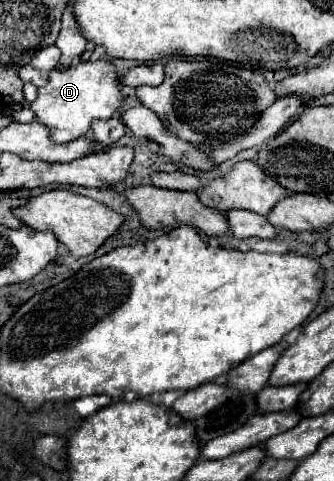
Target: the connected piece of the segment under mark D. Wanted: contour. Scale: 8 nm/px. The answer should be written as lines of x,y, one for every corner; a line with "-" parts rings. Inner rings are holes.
86,61
68,69
50,71
50,81
46,87
38,89
38,97
30,103
36,121
50,129
50,139
54,143
74,141
90,131
94,119
110,119
118,115
124,97
120,93
118,75
108,61

